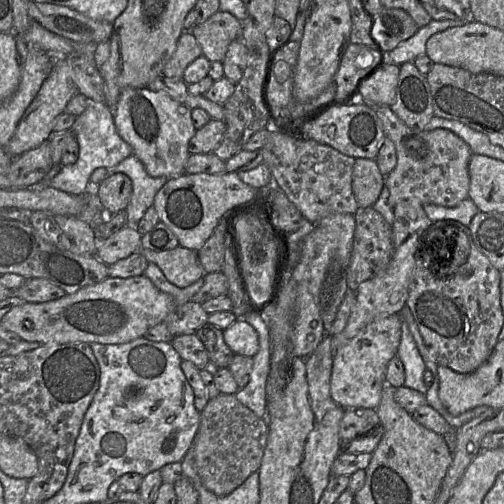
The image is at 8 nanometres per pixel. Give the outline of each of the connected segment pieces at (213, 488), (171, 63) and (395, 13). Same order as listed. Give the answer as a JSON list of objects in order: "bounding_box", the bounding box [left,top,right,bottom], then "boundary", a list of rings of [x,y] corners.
[{"bounding_box":[193,393,268,496],"boundary":[[[220,393],[217,397],[210,399],[204,409],[200,412],[200,425],[198,431],[193,440],[193,448],[194,448],[194,462],[196,466],[196,471],[202,484],[211,491],[212,493],[218,496],[225,496],[232,493],[236,488],[238,488],[253,472],[258,471],[263,453],[266,446],[266,440],[268,435],[268,426],[265,418],[259,418],[256,414],[243,405],[235,396],[235,394],[224,394]]]},{"bounding_box":[162,31,202,80],"boundary":[[[184,31],[178,39],[175,52],[165,64],[162,75],[173,80],[182,80],[185,69],[198,57],[202,50],[191,31]]]},{"bounding_box":[370,7,418,52],"boundary":[[[382,7],[380,13],[373,17],[370,34],[380,49],[390,52],[412,37],[418,29],[417,24],[404,10]]]}]

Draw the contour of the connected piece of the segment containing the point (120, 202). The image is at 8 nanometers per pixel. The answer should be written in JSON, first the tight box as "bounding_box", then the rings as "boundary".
{"bounding_box":[95,172,132,215],"boundary":[[[117,172],[108,175],[95,189],[104,212],[112,215],[126,209],[132,193],[132,181],[126,174]]]}

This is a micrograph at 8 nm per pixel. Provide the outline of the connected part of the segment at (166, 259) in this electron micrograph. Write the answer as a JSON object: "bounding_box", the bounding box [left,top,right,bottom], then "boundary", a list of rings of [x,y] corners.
{"bounding_box":[138,245,205,288],"boundary":[[[179,245],[171,250],[140,248],[138,251],[149,263],[156,264],[170,283],[180,288],[193,284],[205,274],[197,251]]]}

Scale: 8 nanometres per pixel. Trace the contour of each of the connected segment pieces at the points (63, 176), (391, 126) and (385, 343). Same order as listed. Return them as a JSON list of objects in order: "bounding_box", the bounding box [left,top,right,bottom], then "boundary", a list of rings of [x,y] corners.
[{"bounding_box":[46,99,133,195],"boundary":[[[88,99],[88,107],[77,116],[72,130],[79,144],[79,157],[74,164],[62,166],[60,172],[46,183],[53,188],[73,195],[84,194],[89,189],[90,176],[94,170],[99,167],[113,168],[133,155],[132,147],[118,134],[113,110],[105,102]]]},{"bounding_box":[363,102,472,207],"boundary":[[[363,102],[371,107],[380,119],[385,133],[395,146],[397,162],[386,176],[385,185],[389,191],[389,202],[395,204],[406,199],[415,199],[422,205],[433,204],[454,207],[468,198],[468,163],[472,152],[469,146],[453,132],[438,128],[431,131],[406,126],[388,106]]]},{"bounding_box":[330,314,401,409],"boundary":[[[390,314],[366,325],[333,355],[330,395],[342,408],[376,409],[380,403],[388,362],[396,355],[401,337],[400,314]]]}]

